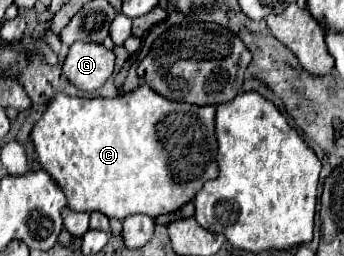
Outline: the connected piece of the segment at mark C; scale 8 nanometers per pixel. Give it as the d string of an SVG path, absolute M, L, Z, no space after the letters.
M140 86L128 94L120 94L116 98L74 98L66 94L54 96L42 114L42 118L34 124L30 132L30 140L34 144L34 150L38 154L40 168L48 172L48 176L60 186L60 190L66 194L68 208L74 212L102 212L108 218L128 218L132 214L146 214L150 218L156 218L160 214L170 214L182 208L186 202L190 202L204 186L206 180L218 176L216 172L216 138L214 138L214 106L186 106L180 102L170 102L166 98L160 98L158 94L152 94L148 86Z

